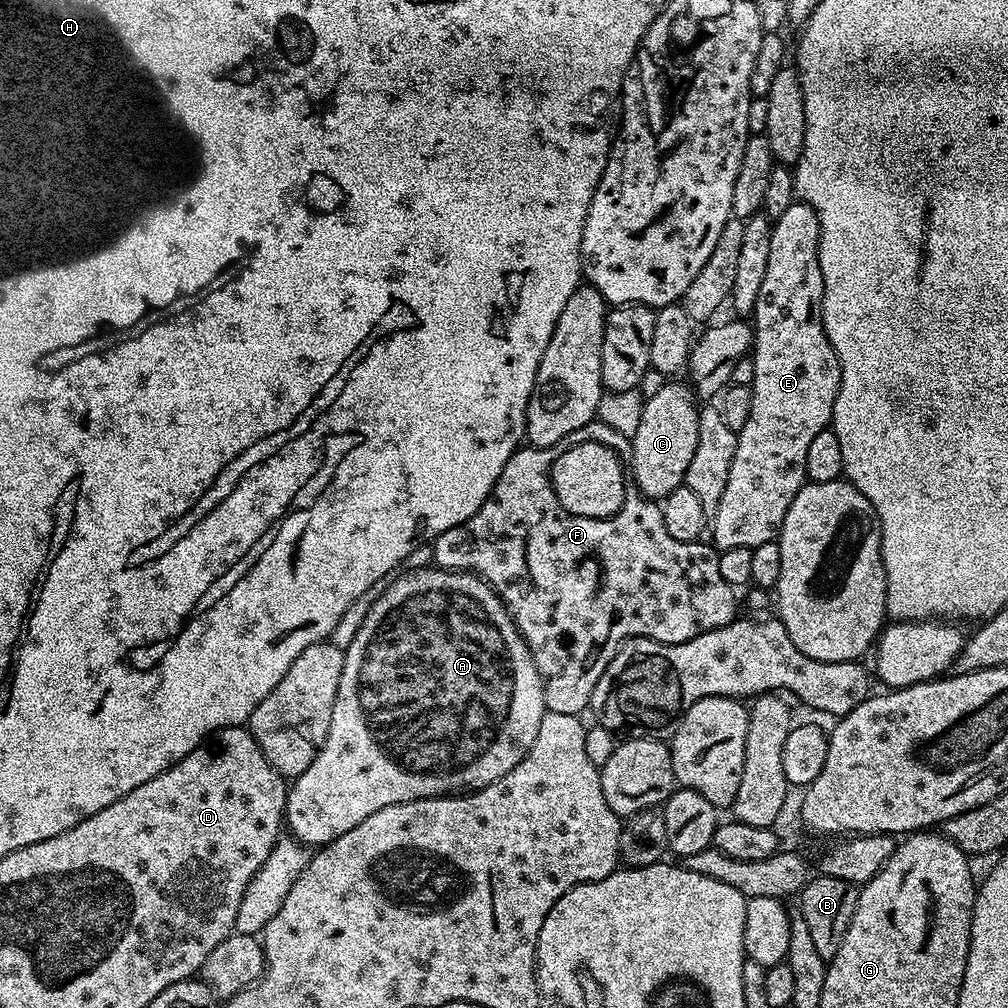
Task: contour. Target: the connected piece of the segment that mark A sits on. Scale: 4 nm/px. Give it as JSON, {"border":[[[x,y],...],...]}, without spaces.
{"border":[[[429,566],[416,568],[412,572],[401,571],[392,582],[385,592],[377,595],[374,606],[370,606],[370,614],[366,614],[366,618],[362,618],[362,626],[358,626],[358,634],[354,634],[350,646],[344,649],[342,678],[338,678],[338,694],[334,698],[334,714],[330,714],[330,734],[326,734],[326,742],[318,750],[314,762],[310,762],[310,766],[306,766],[306,770],[291,781],[288,789],[288,801],[284,807],[286,828],[305,846],[323,846],[334,842],[334,838],[342,838],[346,830],[354,830],[358,822],[366,822],[370,814],[398,802],[467,794],[475,792],[477,788],[485,788],[490,782],[498,782],[498,778],[510,774],[510,770],[514,770],[514,766],[526,758],[530,746],[534,746],[534,738],[538,738],[538,726],[542,726],[546,711],[544,683],[500,595],[485,580],[471,572],[451,572]]]}

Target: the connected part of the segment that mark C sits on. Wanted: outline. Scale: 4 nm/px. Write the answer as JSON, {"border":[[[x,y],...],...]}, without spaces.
{"border":[[[665,382],[658,390],[658,394],[647,397],[644,402],[644,409],[642,410],[642,422],[638,422],[638,430],[631,436],[632,441],[632,476],[636,480],[636,484],[640,488],[643,496],[648,497],[649,500],[661,501],[666,494],[670,494],[670,490],[674,490],[680,484],[684,483],[684,475],[690,466],[690,458],[694,458],[694,450],[698,450],[698,434],[700,433],[700,408],[698,407],[697,397],[694,395],[691,387],[687,383],[672,384],[676,382]]]}

